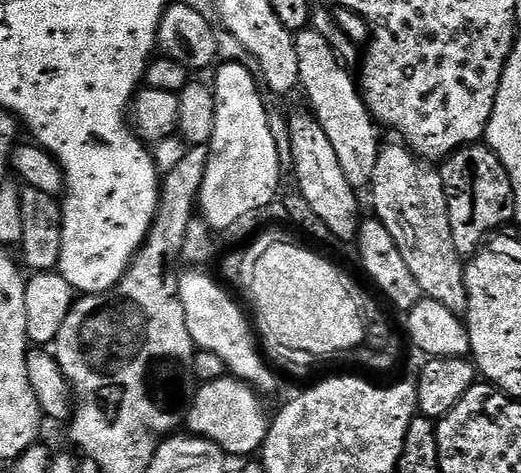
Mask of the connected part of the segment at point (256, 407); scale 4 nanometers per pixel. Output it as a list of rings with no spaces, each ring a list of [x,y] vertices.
[[[224,377],[202,382],[188,400],[187,410],[183,415],[184,426],[188,434],[219,445],[226,456],[256,456],[265,443],[271,422],[270,412],[265,412],[260,398],[262,399],[262,396],[254,388],[240,379]]]

